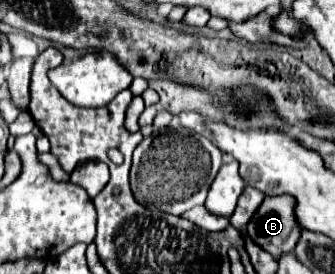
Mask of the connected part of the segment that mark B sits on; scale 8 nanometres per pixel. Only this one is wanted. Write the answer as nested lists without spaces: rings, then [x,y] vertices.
[[[267,196],[247,224],[249,238],[273,258],[293,252],[301,226],[295,218],[295,198]]]

